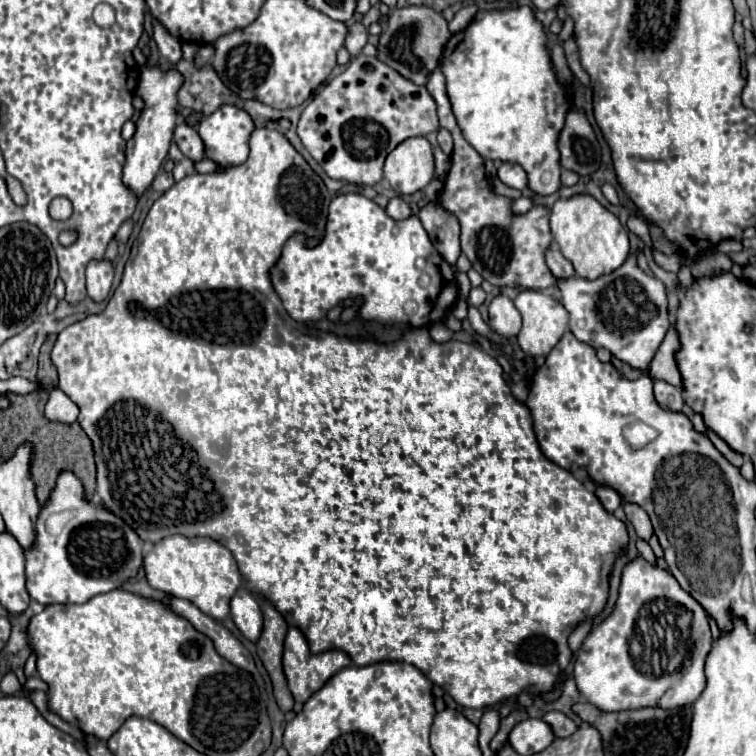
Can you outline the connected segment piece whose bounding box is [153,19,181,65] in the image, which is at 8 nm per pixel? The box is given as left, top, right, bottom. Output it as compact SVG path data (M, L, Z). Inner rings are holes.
M153 19L153 39L159 47L161 57L165 57L171 65L177 65L181 61L181 41L169 35L169 31L165 31L165 27L157 19Z

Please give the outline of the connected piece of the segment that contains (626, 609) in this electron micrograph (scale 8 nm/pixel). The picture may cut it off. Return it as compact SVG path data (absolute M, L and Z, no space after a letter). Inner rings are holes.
M637 555L623 567L613 611L585 637L575 659L573 679L583 699L601 711L681 707L693 703L705 689L703 667L711 647L705 609L681 589L665 567Z

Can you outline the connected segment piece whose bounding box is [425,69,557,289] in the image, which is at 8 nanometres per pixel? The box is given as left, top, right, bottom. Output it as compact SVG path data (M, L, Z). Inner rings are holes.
M435 69L427 81L427 91L437 103L437 115L441 127L449 129L453 135L453 153L451 169L445 179L439 203L443 209L453 213L461 225L461 251L469 257L473 269L497 287L521 287L521 289L547 289L557 283L557 277L549 271L545 263L545 251L551 245L553 237L549 231L549 209L535 205L525 215L515 215L511 211L511 199L493 193L487 175L483 157L463 139L461 129L453 117L447 93L445 77L441 69Z

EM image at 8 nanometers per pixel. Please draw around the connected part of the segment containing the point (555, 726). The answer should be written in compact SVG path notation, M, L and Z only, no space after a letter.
M549 711L549 713L543 715L543 719L551 725L555 737L569 737L569 735L573 735L575 729L577 729L575 721L569 719L567 715L559 713L559 711Z

